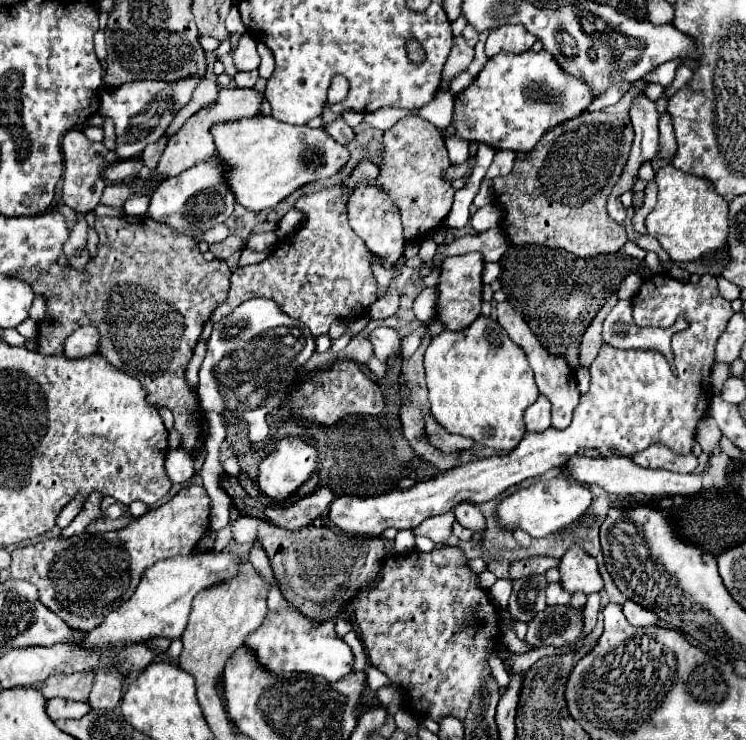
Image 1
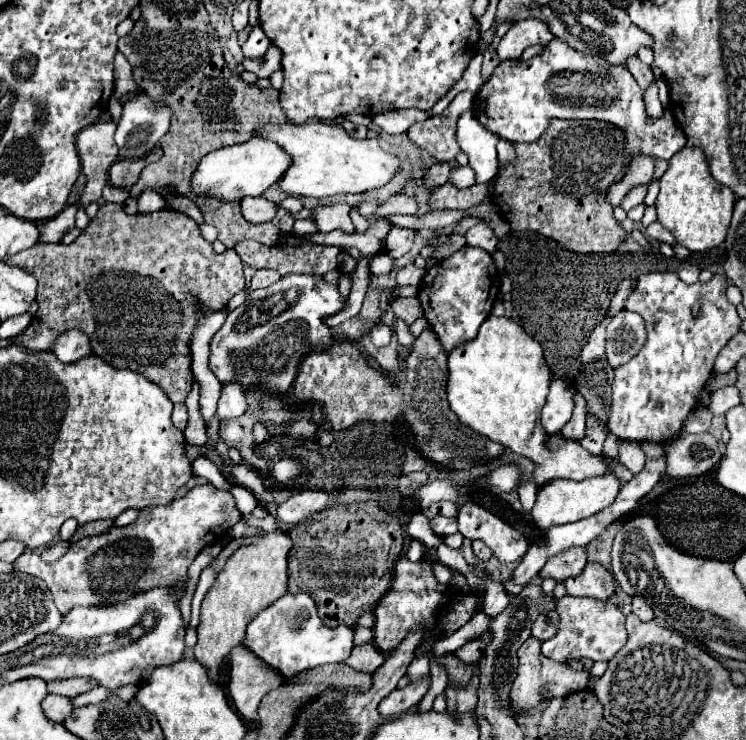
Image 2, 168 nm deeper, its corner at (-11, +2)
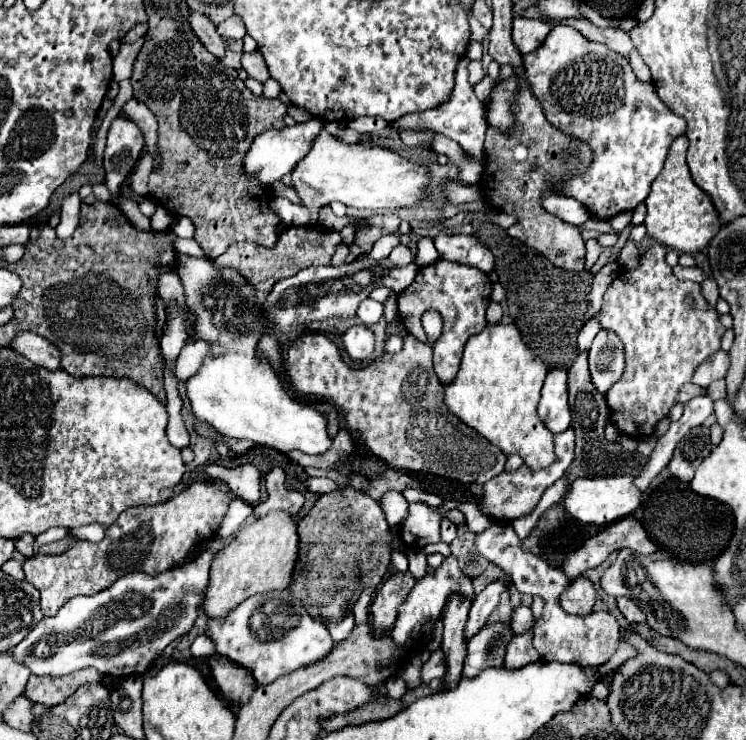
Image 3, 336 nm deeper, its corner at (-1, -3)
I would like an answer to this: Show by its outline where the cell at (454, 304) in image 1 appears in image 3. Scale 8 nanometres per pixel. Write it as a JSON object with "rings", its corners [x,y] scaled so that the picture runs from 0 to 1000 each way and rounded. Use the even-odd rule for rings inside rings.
{"rings":[[[587,350],[584,355],[560,364],[555,382],[534,399],[534,423],[536,423],[539,439],[566,464],[574,461],[563,436],[566,426],[574,418],[584,418],[592,426],[592,434],[595,434],[592,453],[579,466],[582,501],[587,504],[587,512],[592,518],[603,518],[603,512],[609,512],[609,507],[614,504],[622,464],[627,461],[627,455],[638,453],[641,447],[651,442],[651,415],[657,409],[657,396],[660,396],[660,380],[643,364]]]}

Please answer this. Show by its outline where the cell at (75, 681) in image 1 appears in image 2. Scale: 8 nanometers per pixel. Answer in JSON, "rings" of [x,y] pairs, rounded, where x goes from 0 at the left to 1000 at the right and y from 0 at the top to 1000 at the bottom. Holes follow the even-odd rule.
{"rings":[[[86,916],[86,919],[67,919],[64,922],[67,938],[80,938],[80,941],[88,941],[88,943],[107,941],[107,938],[123,932],[123,930],[129,930],[126,916]]]}

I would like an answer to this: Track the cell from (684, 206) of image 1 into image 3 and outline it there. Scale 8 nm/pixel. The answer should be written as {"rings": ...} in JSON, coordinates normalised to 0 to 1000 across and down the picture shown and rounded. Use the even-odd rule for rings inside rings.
{"rings":[[[912,182],[895,204],[890,228],[874,245],[871,264],[866,266],[869,291],[863,304],[869,307],[869,320],[874,320],[877,326],[909,336],[914,342],[936,342],[965,312],[968,299],[954,269],[928,245],[920,223],[920,201],[922,201],[922,188],[920,182]]]}

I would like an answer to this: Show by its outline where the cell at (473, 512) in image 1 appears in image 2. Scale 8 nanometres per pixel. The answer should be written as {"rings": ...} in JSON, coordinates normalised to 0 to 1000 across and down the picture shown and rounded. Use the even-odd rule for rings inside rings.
{"rings":[[[635,678],[617,684],[614,714],[627,730],[646,730],[670,759],[694,759],[710,738],[694,716]]]}

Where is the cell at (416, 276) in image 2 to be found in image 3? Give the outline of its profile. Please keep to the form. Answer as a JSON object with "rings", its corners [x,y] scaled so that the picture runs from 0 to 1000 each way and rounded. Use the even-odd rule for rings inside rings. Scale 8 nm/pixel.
{"rings":[[[531,331],[531,334],[525,336],[525,342],[523,342],[520,353],[523,353],[523,355],[528,355],[531,361],[539,361],[539,358],[552,355],[552,353],[555,353],[555,347],[552,347],[552,342],[550,342],[550,336],[547,336],[547,334],[542,334],[542,331]]]}

